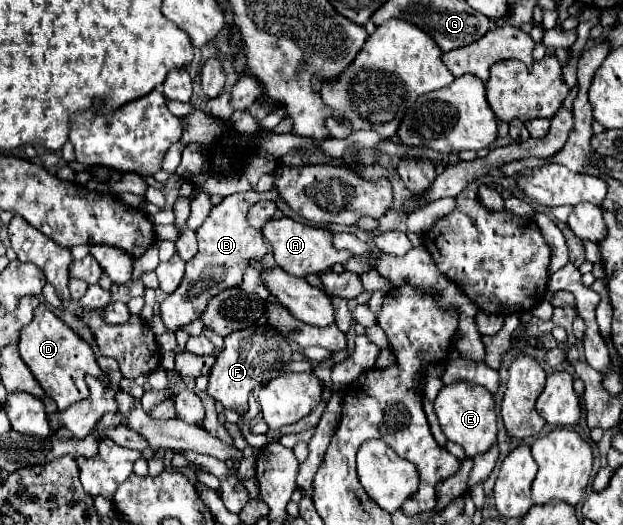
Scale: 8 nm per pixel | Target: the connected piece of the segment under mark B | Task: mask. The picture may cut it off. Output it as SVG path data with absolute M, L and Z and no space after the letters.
M236 193L224 197L222 203L212 207L210 215L196 231L198 255L186 263L186 275L180 287L160 303L160 319L168 331L178 331L196 321L212 297L228 287L236 287L242 281L242 269L266 255L262 233L250 227L246 219L246 211L252 203L256 203L256 193Z

